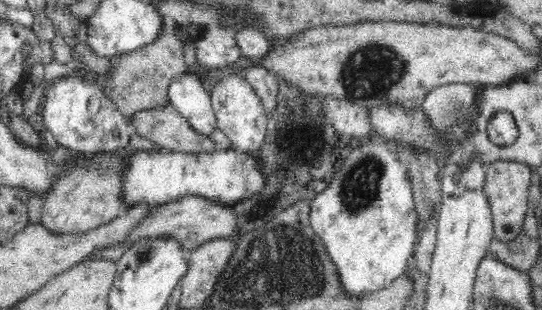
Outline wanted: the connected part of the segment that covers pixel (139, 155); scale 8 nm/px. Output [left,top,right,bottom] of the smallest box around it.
[124,148,265,207]

